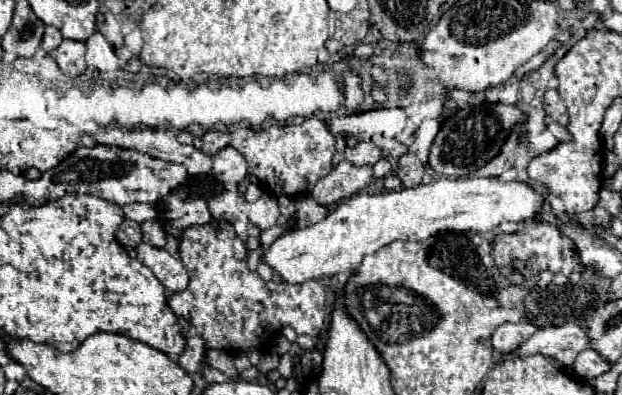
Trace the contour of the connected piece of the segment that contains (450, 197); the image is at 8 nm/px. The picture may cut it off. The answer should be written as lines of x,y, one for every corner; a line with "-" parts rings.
473,175
438,178
416,188
376,194
364,192
340,200
322,222
308,228
288,230
264,250
260,260
284,282
302,284
342,272
350,274
358,268
364,256
378,252
394,240
428,240
444,230
484,234
502,222
534,220
540,206
542,196
526,182
500,182
498,178

